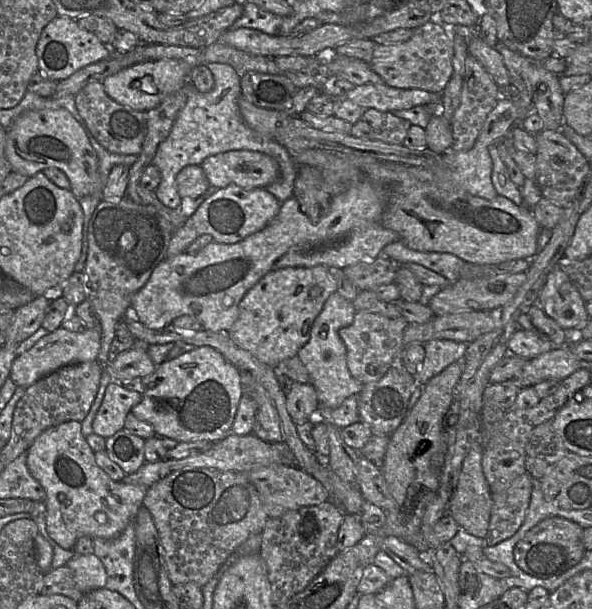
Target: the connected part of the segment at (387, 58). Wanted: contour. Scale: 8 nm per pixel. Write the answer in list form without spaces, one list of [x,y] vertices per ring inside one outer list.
[[[432,19],[415,28],[410,39],[404,42],[383,44],[378,41],[368,64],[389,86],[441,94],[453,75],[451,53],[449,28],[437,19]]]

